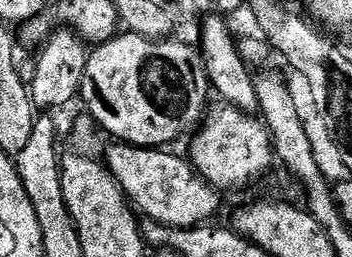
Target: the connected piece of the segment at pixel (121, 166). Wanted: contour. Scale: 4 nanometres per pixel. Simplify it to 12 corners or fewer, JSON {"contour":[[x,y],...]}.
{"contour":[[111,143],[105,164],[144,218],[210,222],[220,190],[186,156]]}

